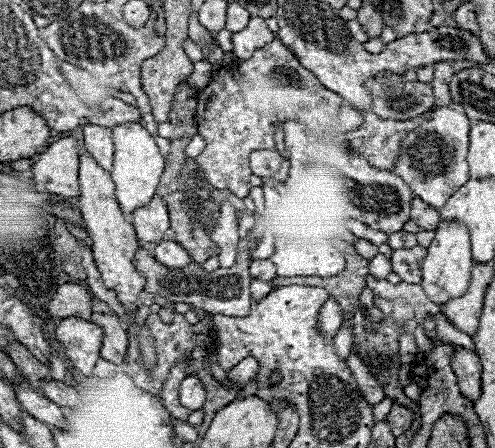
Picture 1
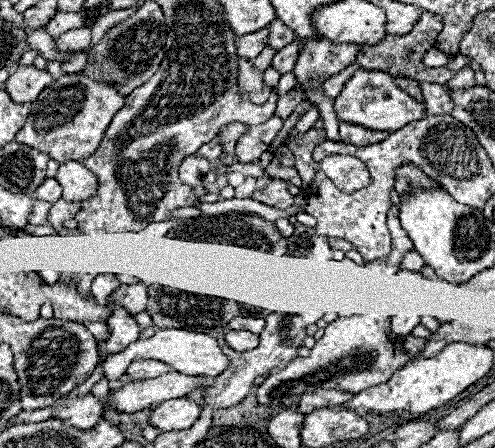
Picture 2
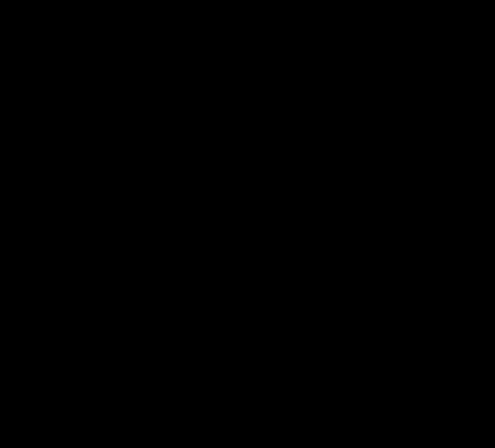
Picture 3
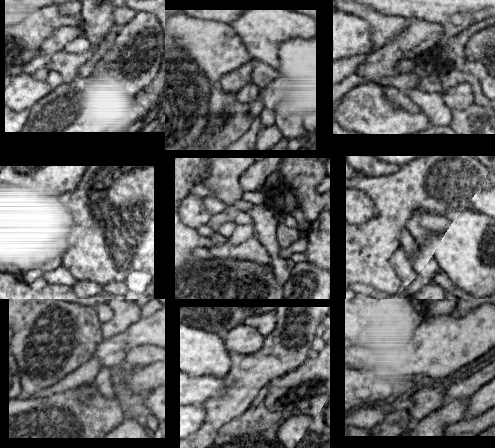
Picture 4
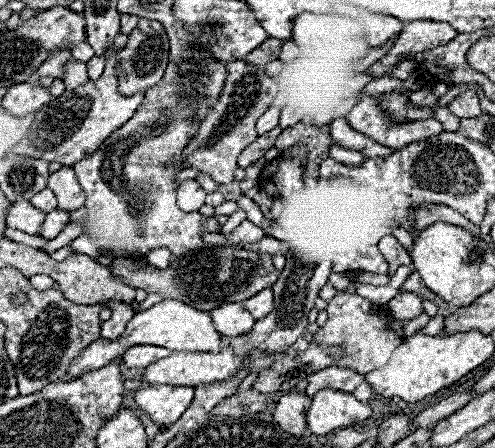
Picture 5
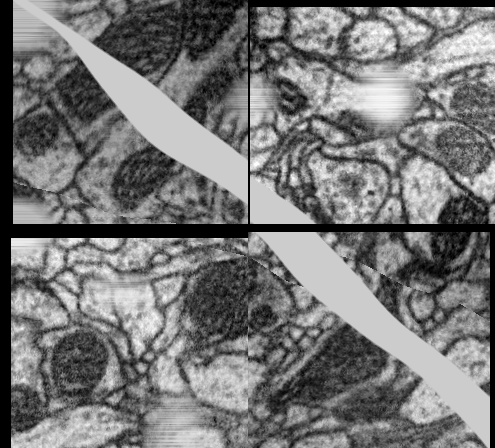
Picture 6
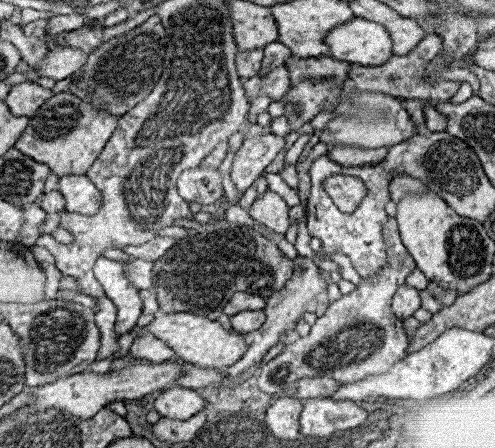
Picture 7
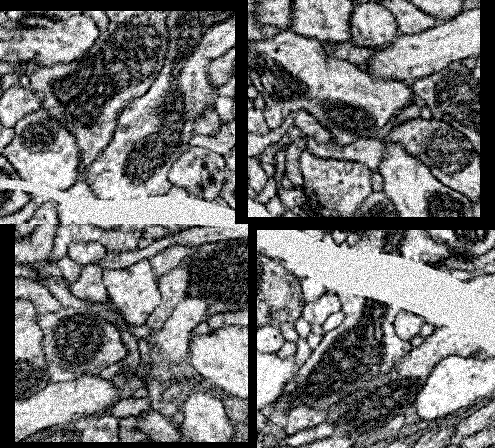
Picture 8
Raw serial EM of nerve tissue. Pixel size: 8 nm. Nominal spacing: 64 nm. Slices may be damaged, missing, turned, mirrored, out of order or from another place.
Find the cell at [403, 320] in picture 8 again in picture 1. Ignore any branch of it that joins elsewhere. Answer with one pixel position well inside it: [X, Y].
[192, 396]

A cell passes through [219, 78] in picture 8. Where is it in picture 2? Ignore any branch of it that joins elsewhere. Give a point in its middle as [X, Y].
[250, 46]

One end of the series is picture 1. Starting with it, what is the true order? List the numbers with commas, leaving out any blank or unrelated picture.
1, 5, 4, 2, 7, 6, 8

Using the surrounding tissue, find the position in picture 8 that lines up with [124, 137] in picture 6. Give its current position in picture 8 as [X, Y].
[133, 122]

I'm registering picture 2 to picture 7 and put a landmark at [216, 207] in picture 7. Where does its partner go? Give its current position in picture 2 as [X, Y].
[217, 188]

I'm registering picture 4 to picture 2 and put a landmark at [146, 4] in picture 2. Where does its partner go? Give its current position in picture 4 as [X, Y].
[142, 13]

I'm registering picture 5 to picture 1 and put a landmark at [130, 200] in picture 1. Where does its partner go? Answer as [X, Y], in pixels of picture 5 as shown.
[204, 336]

